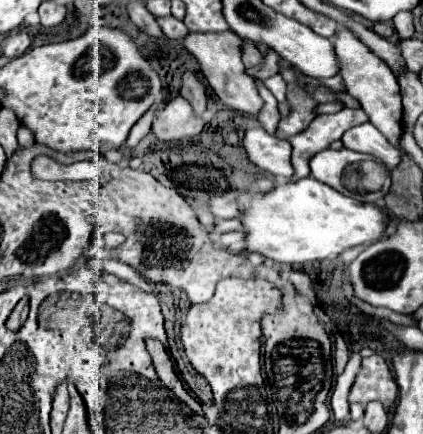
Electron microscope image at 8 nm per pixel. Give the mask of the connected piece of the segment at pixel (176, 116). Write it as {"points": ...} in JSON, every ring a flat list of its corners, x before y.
{"points":[[174,96,166,106,156,114,152,132,162,142,176,142,182,138,198,136,204,128,204,120,194,114,190,102,184,96]]}

